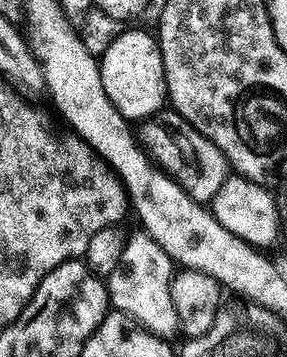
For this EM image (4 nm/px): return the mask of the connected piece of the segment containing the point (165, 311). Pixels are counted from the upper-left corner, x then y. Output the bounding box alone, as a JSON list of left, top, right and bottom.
[106,230,181,340]

